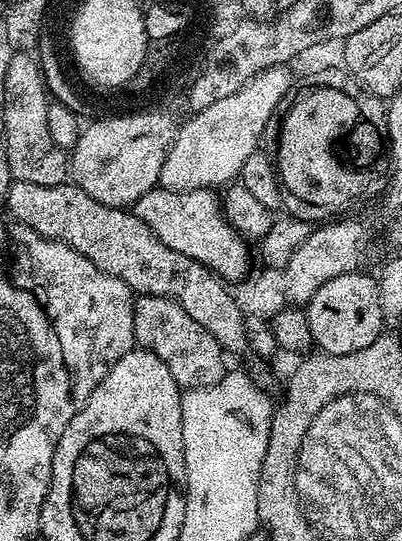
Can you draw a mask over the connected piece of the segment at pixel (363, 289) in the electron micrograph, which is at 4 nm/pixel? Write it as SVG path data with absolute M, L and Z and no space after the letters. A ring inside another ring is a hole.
M365 271L345 272L340 278L332 278L332 282L324 282L320 290L312 297L309 304L305 305L306 321L310 327L310 339L323 353L328 355L353 354L364 350L366 346L375 342L384 332L382 307L378 297L378 282L372 275L365 276Z

